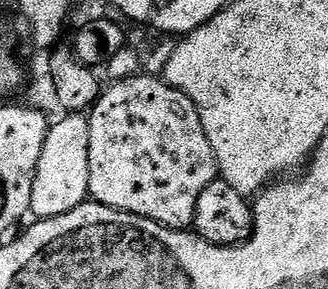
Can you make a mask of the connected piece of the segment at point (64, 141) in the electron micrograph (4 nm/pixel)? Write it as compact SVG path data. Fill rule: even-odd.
M72 112L50 125L45 138L45 146L41 146L41 158L37 162L37 174L33 178L33 194L31 195L32 217L48 220L61 214L69 214L77 206L81 206L89 196L89 122L81 112Z

